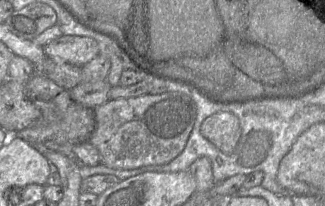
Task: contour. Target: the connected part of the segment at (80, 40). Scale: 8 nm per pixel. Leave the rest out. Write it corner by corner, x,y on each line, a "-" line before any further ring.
61,35
44,47
47,58
83,67
99,54
98,43
91,37

